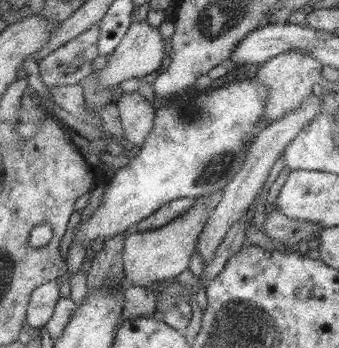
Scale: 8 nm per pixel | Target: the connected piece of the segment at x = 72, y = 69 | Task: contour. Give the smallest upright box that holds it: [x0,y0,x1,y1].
[38,23,100,87]

